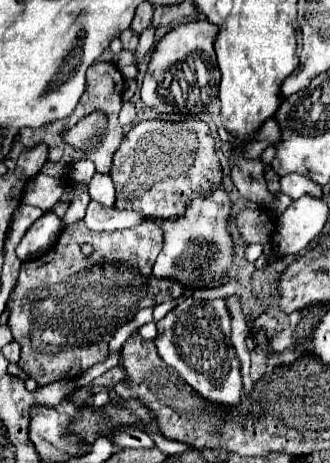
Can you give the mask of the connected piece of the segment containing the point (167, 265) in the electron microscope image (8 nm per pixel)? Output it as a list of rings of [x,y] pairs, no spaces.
[[[218,184],[214,186],[212,194],[192,198],[184,214],[180,214],[178,218],[168,220],[150,218],[164,232],[164,246],[154,262],[152,274],[156,278],[170,278],[180,282],[180,286],[184,286],[186,292],[222,286],[222,278],[226,276],[226,272],[234,262],[234,242],[232,234],[226,228],[230,210],[232,210],[230,196],[224,190],[224,186]]]

